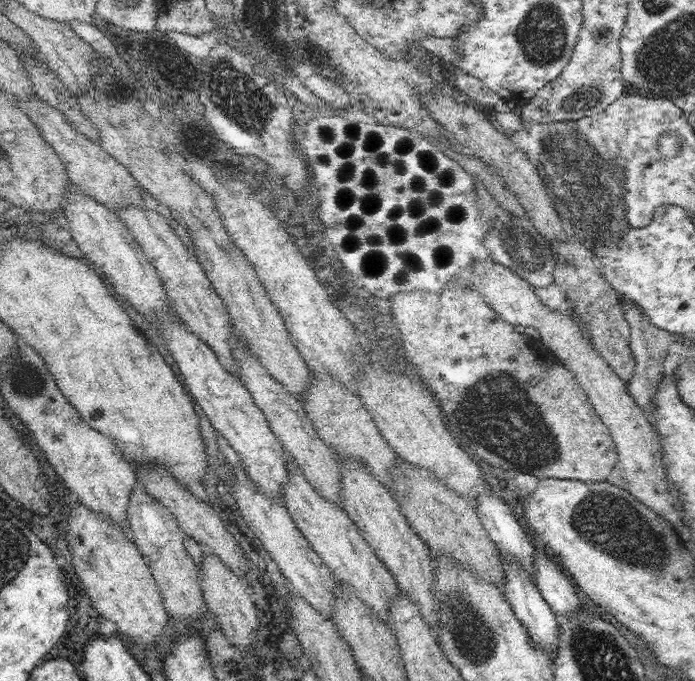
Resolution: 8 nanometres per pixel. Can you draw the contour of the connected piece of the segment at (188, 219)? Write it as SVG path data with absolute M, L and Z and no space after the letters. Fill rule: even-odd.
M172 211L171 215L178 224L182 224L188 231L199 263L204 267L214 290L227 306L234 332L248 341L252 353L258 355L258 359L262 361L266 371L272 377L276 377L276 380L284 384L287 390L301 401L308 386L310 386L310 382L312 382L311 372L296 345L292 343L284 319L280 316L280 311L276 309L276 305L272 303L264 285L256 276L254 265L246 259L244 253L238 248L236 248L235 253L230 249L222 249L214 241L208 227L200 219L196 219L194 214L189 211Z

